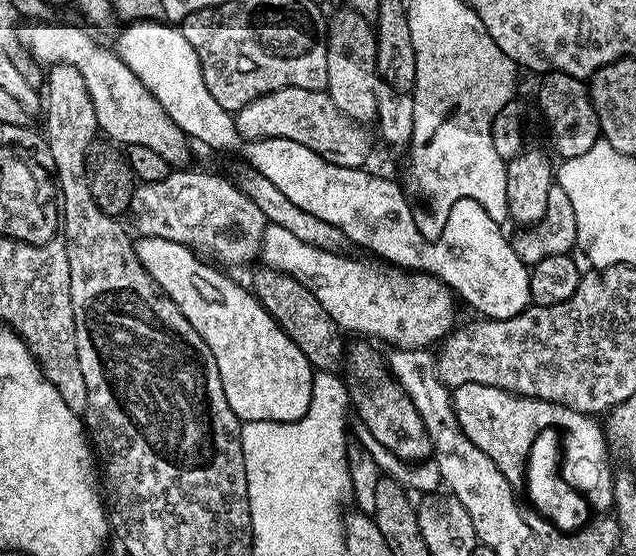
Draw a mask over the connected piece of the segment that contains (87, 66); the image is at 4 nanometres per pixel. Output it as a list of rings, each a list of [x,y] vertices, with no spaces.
[[[59,21],[32,22],[21,31],[27,51],[40,64],[54,65],[56,63],[71,63],[77,73],[85,81],[85,89],[93,101],[93,109],[97,113],[100,132],[108,140],[119,145],[146,145],[149,149],[161,153],[165,161],[172,165],[183,165],[187,159],[187,135],[161,109],[157,97],[137,81],[137,77],[119,59],[114,50],[106,51],[97,40],[86,35],[79,27],[62,27]]]

